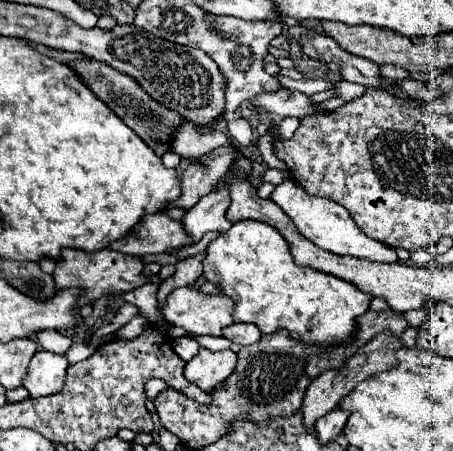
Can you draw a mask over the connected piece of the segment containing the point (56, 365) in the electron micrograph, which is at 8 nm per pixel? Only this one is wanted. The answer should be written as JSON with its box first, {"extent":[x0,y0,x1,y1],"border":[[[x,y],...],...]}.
{"extent":[24,351,68,397],"border":[[[38,351],[28,367],[24,387],[30,391],[30,397],[46,397],[60,393],[66,381],[68,359],[66,355],[56,355],[50,351]]]}

